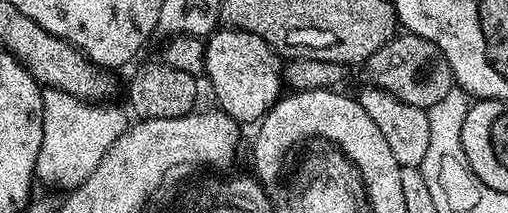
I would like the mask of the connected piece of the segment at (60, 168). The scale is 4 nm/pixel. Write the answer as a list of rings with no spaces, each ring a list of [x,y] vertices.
[[[45,88],[43,93],[43,137],[36,160],[40,183],[71,191],[93,174],[102,156],[125,132],[128,118],[112,103],[88,102],[60,89]]]

